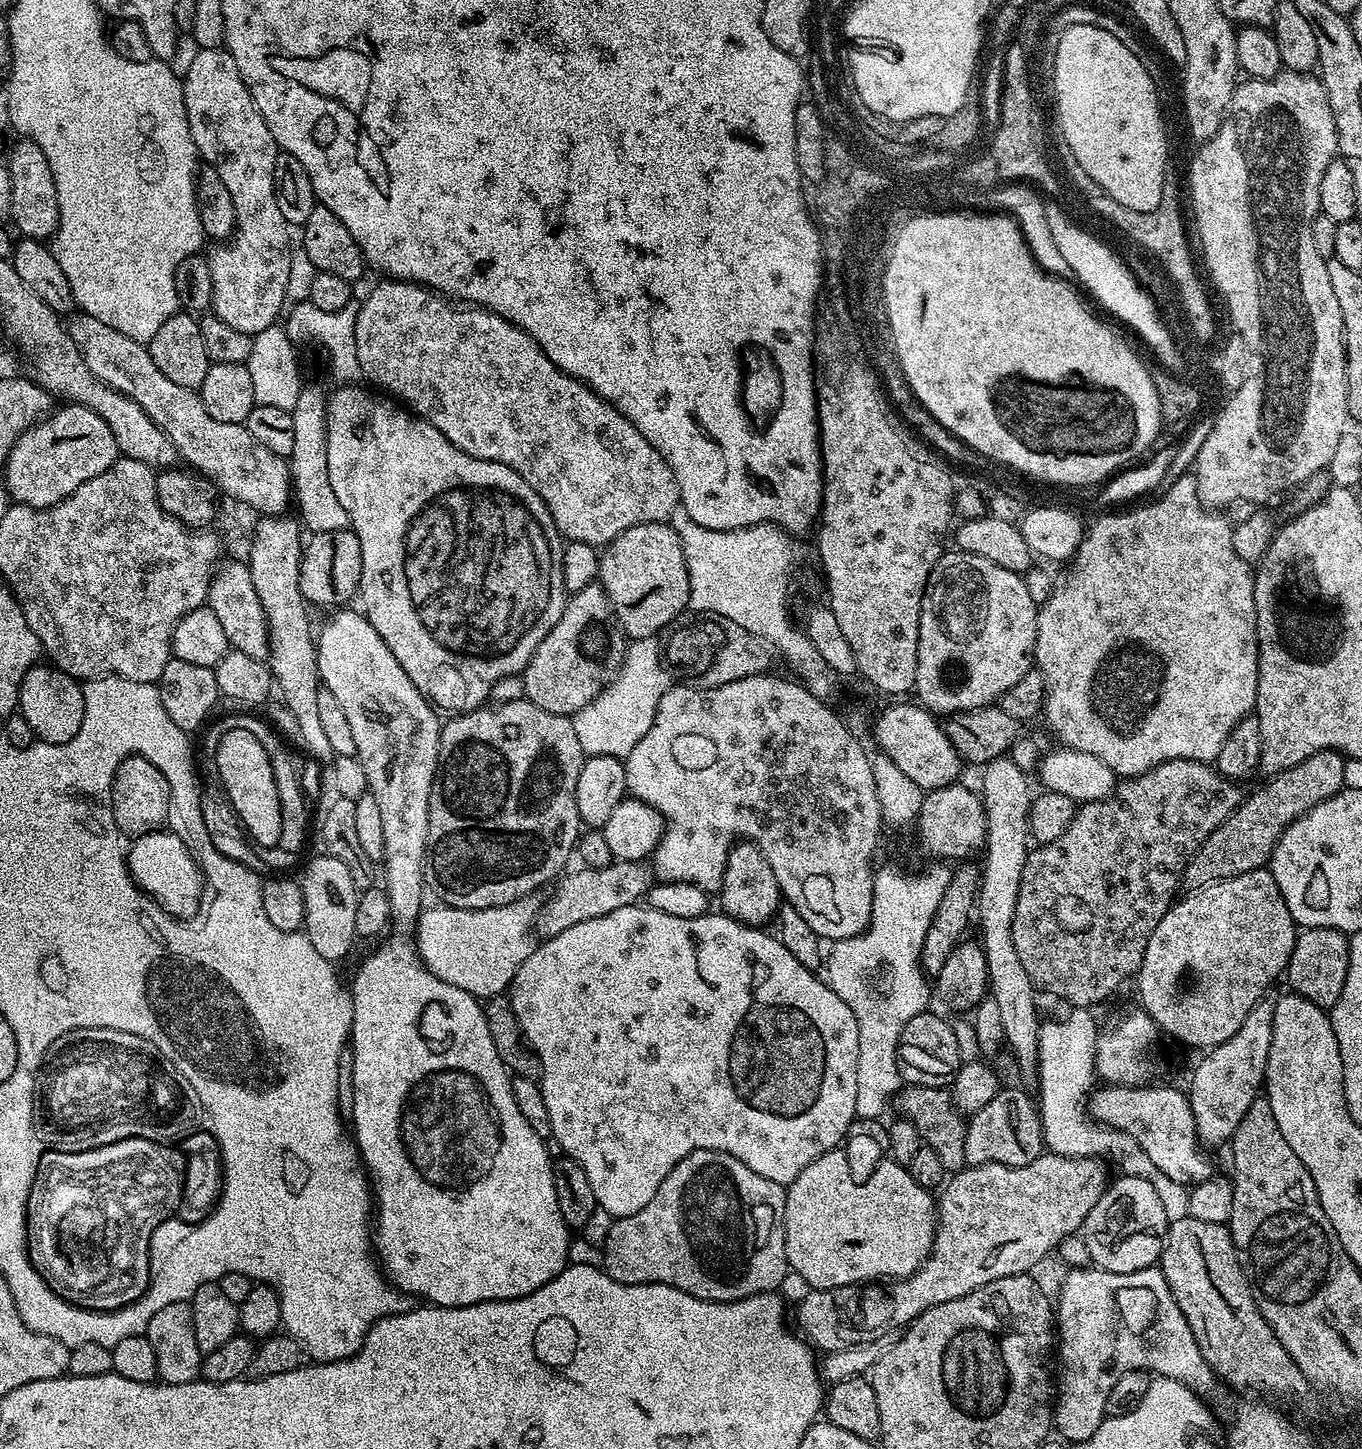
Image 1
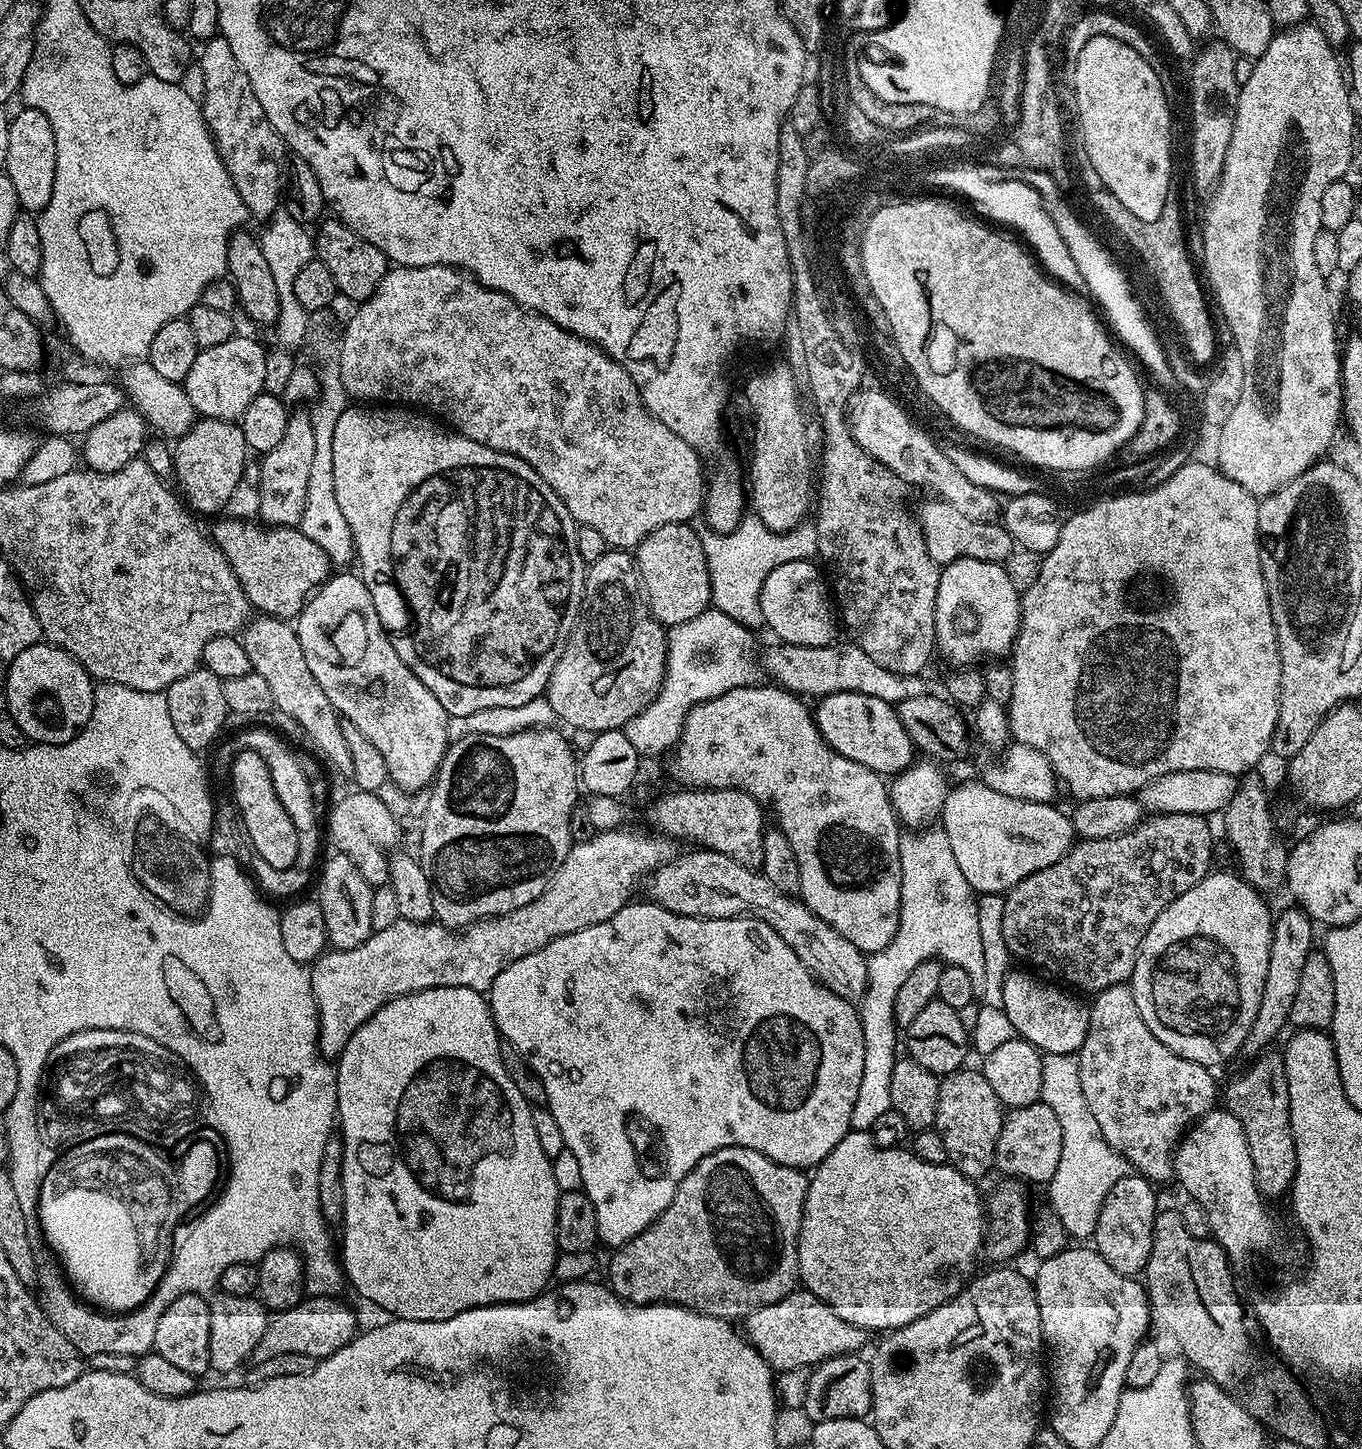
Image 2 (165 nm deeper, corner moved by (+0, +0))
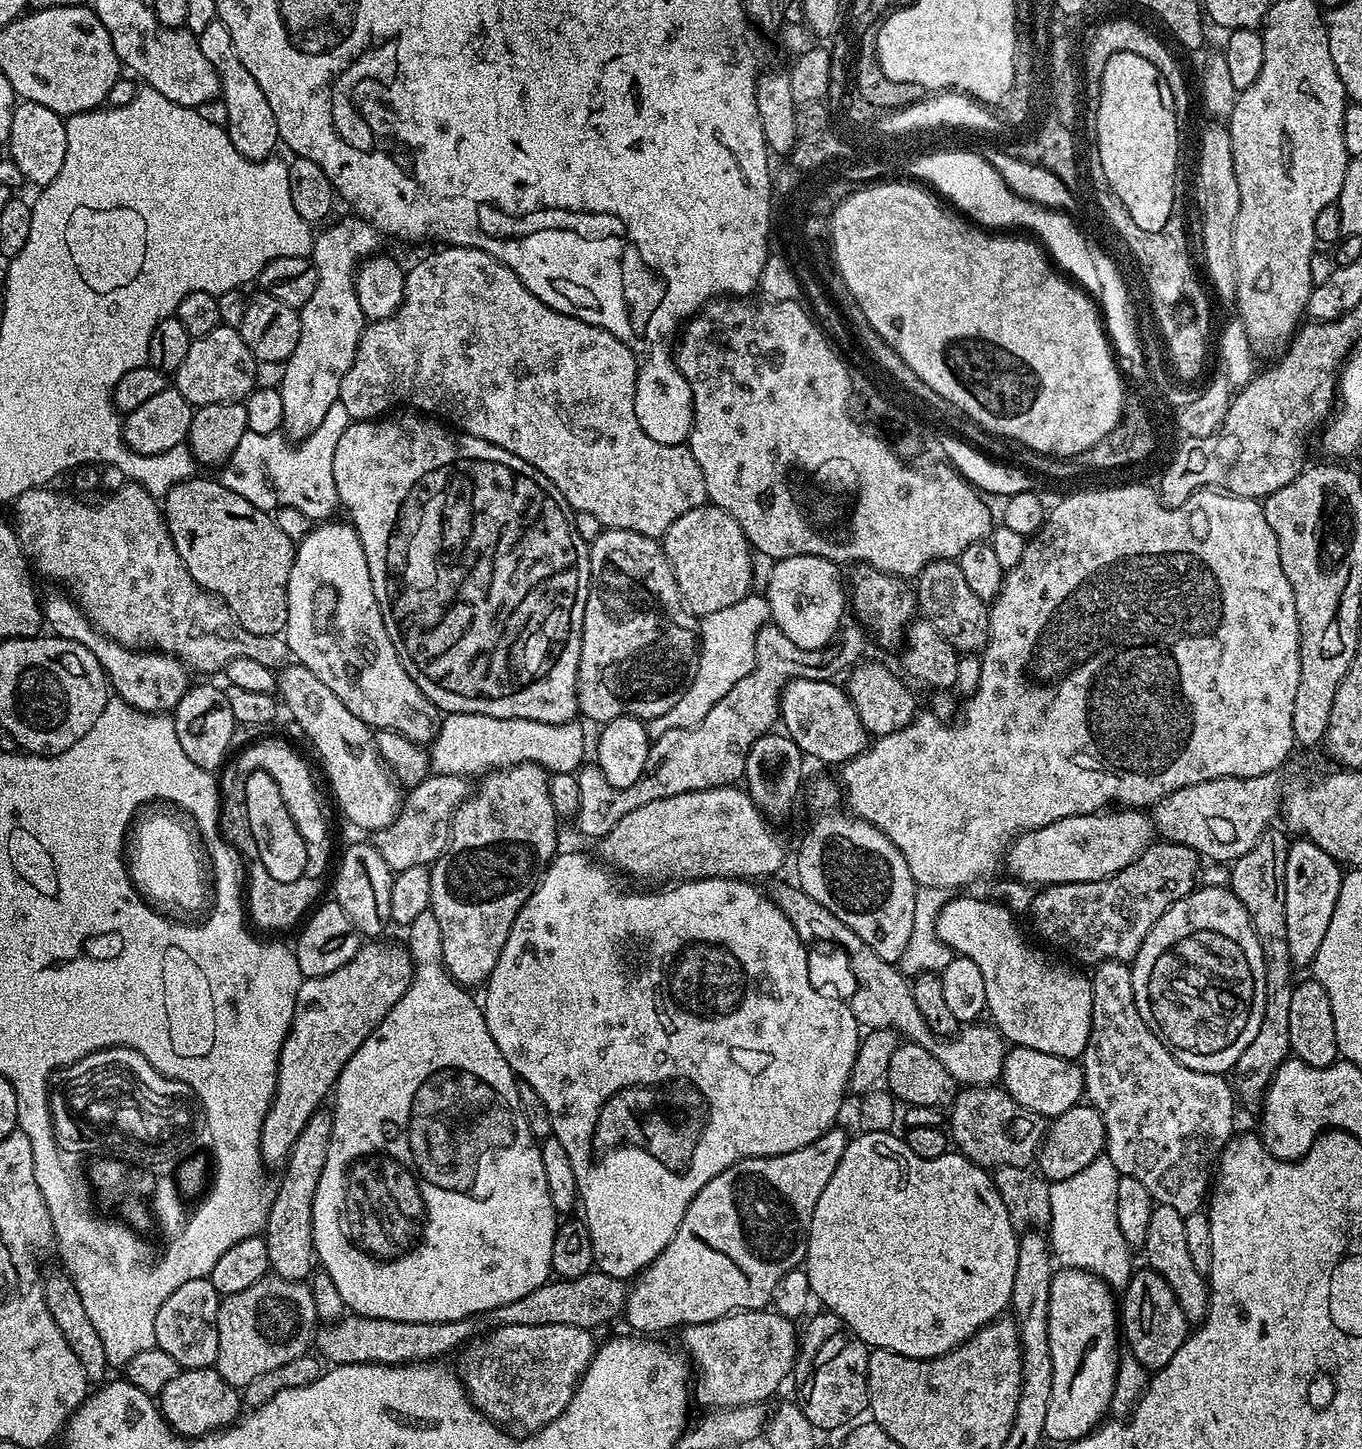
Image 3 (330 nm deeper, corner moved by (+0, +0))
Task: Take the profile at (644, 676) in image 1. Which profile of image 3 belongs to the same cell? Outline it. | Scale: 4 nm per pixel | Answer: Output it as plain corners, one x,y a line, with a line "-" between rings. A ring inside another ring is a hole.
749,594
726,610
714,610
714,614
703,617
700,626
700,661
696,677
690,682
686,693
666,712
656,719
647,721
649,739
666,734
667,730
694,728
714,708
714,702
726,698
730,689
737,684
754,666
754,642
758,630
769,623
770,606
767,595

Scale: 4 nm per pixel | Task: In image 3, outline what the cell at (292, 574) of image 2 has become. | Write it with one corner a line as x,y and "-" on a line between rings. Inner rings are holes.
197,474
191,480
178,482
178,486
162,498
164,522
168,525
170,538
186,570
190,570
190,578
194,578
200,588
219,596
243,628
250,630
250,634
279,636
288,627
288,583
296,544
278,530
269,513
246,502
242,494
234,494
234,490
221,484
219,479
203,480
202,476

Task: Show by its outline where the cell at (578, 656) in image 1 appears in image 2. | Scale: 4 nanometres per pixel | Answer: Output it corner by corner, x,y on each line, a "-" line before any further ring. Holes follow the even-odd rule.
609,550
593,564
587,565
584,597
578,600
576,625
563,641
560,657
548,679
546,702
557,721
569,724
578,731
614,732
625,727
659,693
667,670
668,632
665,625
652,617
648,610
637,575
633,553
628,550

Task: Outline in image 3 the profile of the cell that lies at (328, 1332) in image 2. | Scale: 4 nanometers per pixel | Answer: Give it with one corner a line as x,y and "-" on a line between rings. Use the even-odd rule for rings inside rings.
593,1270
573,1280
549,1279
548,1283
530,1290
518,1302
506,1302
494,1310
450,1322
398,1322
390,1318
370,1318
344,1314
333,1324
317,1327
314,1348
329,1365
337,1364
420,1364
444,1358
447,1352
467,1345
471,1336
502,1326
578,1326
597,1330
623,1313
629,1285
610,1274

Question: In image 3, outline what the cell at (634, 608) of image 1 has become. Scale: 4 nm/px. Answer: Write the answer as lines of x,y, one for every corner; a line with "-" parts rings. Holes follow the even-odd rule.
706,502
694,510
686,510
682,518
666,529
662,543
678,582
680,598
693,616
703,618
714,614
714,610
726,610
726,606
742,602
753,591
754,549
742,526
716,504

